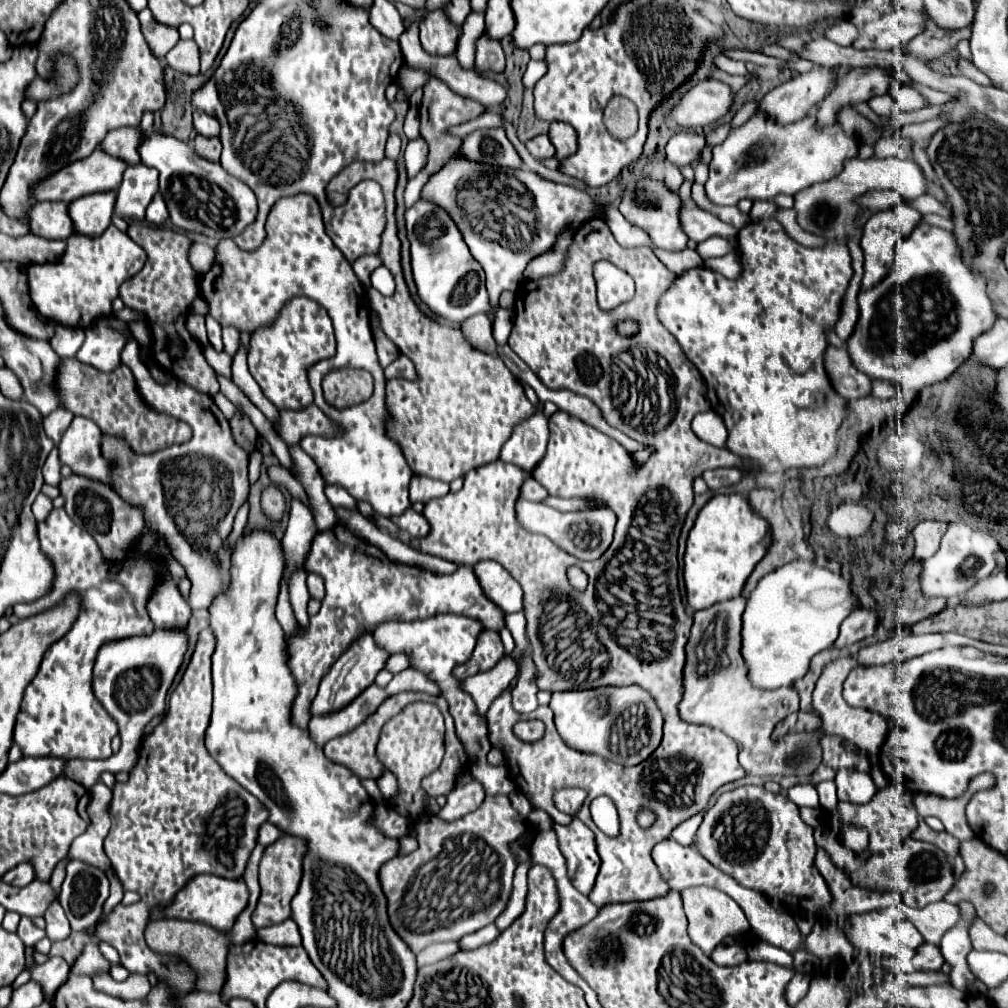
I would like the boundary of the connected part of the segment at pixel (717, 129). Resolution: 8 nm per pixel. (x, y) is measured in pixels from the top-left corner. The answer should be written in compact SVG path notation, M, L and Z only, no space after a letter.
M727 121L727 123L723 123L723 125L715 125L709 133L707 133L707 145L709 147L715 147L715 145L719 145L719 143L723 143L725 141L725 137L729 135L729 131L731 131L731 123Z

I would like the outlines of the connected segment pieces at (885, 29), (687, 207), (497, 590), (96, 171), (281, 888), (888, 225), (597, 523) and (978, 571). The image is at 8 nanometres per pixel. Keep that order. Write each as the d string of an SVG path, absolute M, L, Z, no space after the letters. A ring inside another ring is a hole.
M901 9L885 13L877 21L869 21L859 39L853 43L857 49L893 49L895 45L909 43L913 37L923 33L925 13L915 9Z
M685 181L680 186L679 196L682 199L682 208L680 211L680 223L685 227L683 231L687 233L689 239L701 243L709 237L723 237L723 239L731 239L735 237L737 229L729 223L723 223L721 219L717 219L715 215L707 213L701 209L691 198L691 183Z
M477 563L473 567L485 595L495 599L503 613L515 613L523 609L523 591L519 583L499 563Z
M97 149L87 159L69 163L61 171L57 171L53 177L47 177L47 179L33 183L31 185L31 199L33 201L65 201L65 203L71 203L77 197L83 197L83 195L89 195L89 193L117 189L121 185L121 175L123 175L125 167L127 165L121 159L115 159L107 153L103 153L101 149Z
M281 837L279 841L271 843L259 863L259 883L261 883L261 897L257 909L253 913L253 923L257 929L277 925L291 917L291 899L301 881L301 855L305 851L305 843L295 837Z
M899 201L897 205L885 209L885 211L877 211L869 217L869 221L863 227L863 237L861 237L861 247L865 253L865 277L863 277L861 289L871 289L875 283L879 283L891 271L893 249L895 249L895 243L901 239L899 233L909 235L913 231L913 227L919 225L919 221L921 221L921 213L905 201Z
M517 501L517 519L527 531L547 535L553 543L557 543L557 547L561 547L563 551L567 551L569 555L581 561L595 561L607 551L607 547L613 541L613 529L617 523L613 519L613 511L607 511L607 509L595 509L595 511L583 511L583 513L563 513L545 503L531 503L531 501ZM597 533L601 541L597 547L593 547L593 539L597 537Z
M949 523L947 533L943 535L941 541L941 549L937 551L937 555L925 561L921 573L923 591L927 595L943 595L943 597L953 597L967 591L973 583L993 573L997 549L1001 547L993 535L985 531L975 531L963 523Z

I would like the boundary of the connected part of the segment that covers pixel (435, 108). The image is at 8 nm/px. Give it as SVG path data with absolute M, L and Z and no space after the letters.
M429 79L425 83L425 87L423 87L423 103L421 103L421 109L419 109L419 117L421 117L421 137L429 145L429 157L427 157L427 165L413 179L409 179L409 183L407 183L407 189L405 189L405 203L407 203L407 207L411 207L421 197L421 187L425 187L425 183L429 181L429 175L435 175L451 159L451 155L459 149L461 139L457 135L451 135L449 129L455 127L455 125L467 123L471 119L477 119L483 113L485 113L483 105L475 103L473 99L461 97L459 93L451 91L443 81Z

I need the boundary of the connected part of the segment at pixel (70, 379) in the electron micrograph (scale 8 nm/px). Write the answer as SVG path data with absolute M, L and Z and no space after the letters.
M63 359L55 387L61 395L61 403L65 409L75 415L89 417L101 427L103 433L127 441L127 445L135 453L153 453L175 445L175 441L185 443L191 437L189 425L173 419L171 415L161 415L159 411L153 411L141 399L141 395L137 395L137 383L125 365L119 365L115 371L105 375L93 367L79 363L77 359Z

